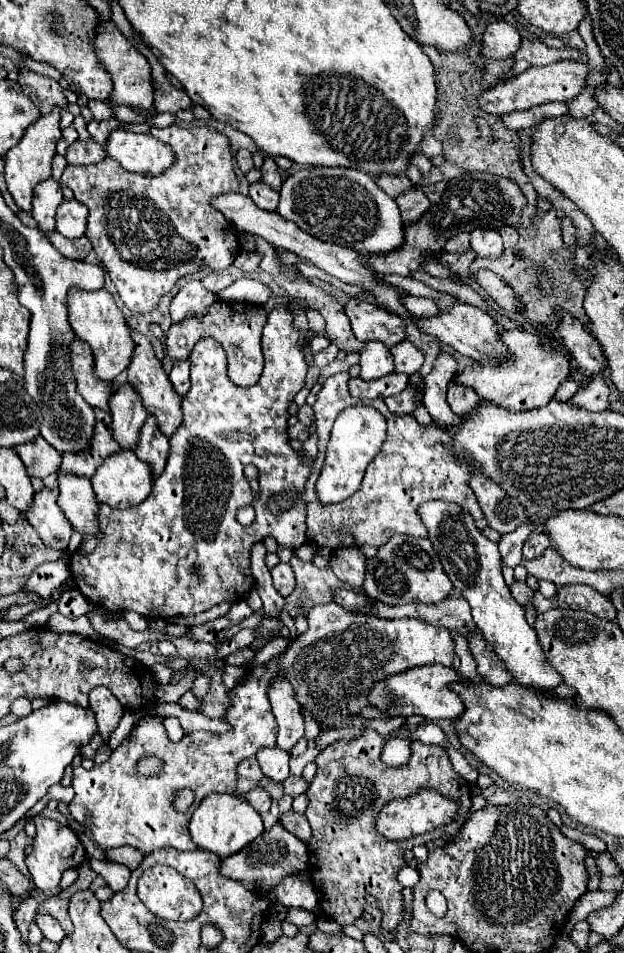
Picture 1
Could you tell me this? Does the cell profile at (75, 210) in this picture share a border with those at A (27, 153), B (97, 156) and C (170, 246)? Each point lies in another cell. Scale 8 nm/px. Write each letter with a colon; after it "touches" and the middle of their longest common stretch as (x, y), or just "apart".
A: apart
B: apart
C: touches (88, 212)

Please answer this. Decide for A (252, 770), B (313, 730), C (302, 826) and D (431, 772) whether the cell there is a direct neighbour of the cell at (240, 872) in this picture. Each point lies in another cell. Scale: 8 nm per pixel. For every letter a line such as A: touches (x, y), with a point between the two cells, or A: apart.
A: apart
B: apart
C: touches (292, 833)
D: touches (308, 857)

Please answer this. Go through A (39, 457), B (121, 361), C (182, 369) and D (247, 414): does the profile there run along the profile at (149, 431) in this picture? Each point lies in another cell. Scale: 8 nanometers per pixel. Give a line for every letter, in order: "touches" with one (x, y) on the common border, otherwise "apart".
A: apart
B: apart
C: apart
D: touches (167, 457)

